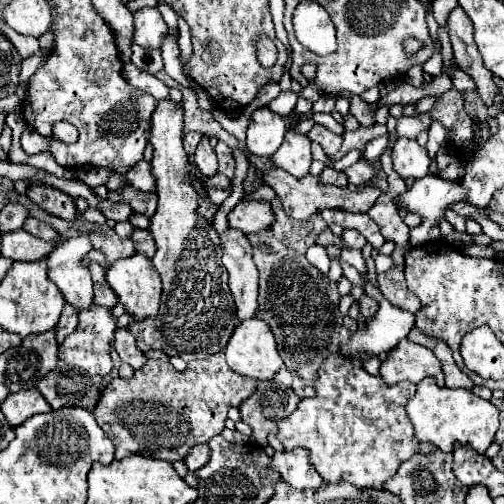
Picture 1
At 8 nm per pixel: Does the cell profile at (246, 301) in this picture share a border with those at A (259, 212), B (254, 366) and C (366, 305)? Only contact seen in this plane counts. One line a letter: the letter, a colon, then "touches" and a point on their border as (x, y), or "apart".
A: touches (238, 229)
B: touches (246, 318)
C: apart

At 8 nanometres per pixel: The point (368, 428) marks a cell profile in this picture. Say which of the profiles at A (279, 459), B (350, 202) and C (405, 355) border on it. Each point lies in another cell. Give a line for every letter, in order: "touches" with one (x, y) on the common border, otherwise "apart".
A: touches (308, 461)
B: apart
C: touches (397, 383)

